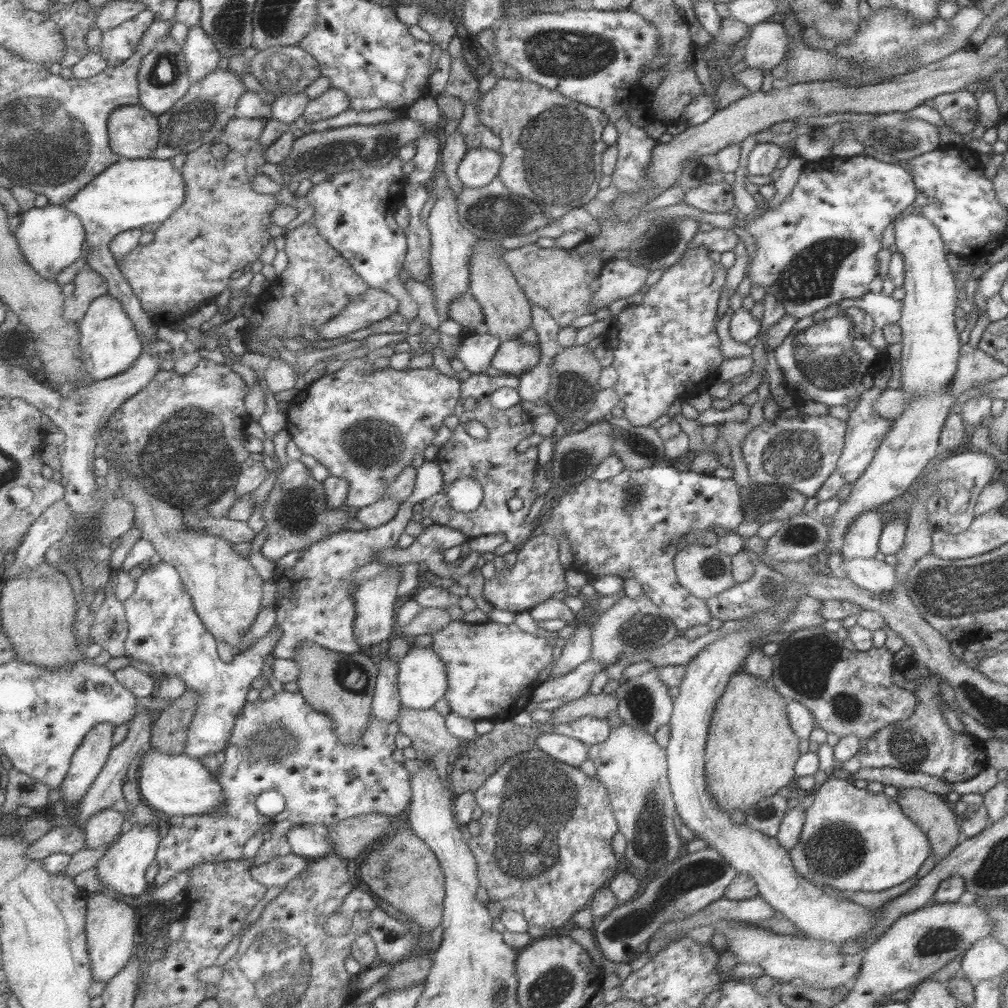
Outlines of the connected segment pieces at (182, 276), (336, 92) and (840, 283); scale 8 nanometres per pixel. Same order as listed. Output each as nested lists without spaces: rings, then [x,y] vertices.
[[[237,116],[235,120],[230,121],[228,128],[224,131],[223,135],[216,139],[216,142],[211,142],[191,152],[182,169],[186,180],[188,180],[188,195],[185,206],[182,206],[181,210],[178,210],[167,222],[162,224],[156,232],[157,237],[152,243],[134,249],[133,252],[130,252],[123,260],[119,261],[120,269],[126,276],[126,279],[134,287],[136,294],[143,302],[144,308],[152,315],[156,324],[169,326],[175,323],[180,324],[185,316],[190,315],[193,308],[199,308],[200,304],[204,304],[204,302],[208,302],[208,300],[213,300],[212,298],[216,299],[222,292],[226,292],[226,288],[231,286],[233,282],[232,278],[234,278],[234,276],[232,276],[232,274],[243,270],[248,264],[252,265],[256,260],[260,259],[262,253],[265,252],[266,248],[273,242],[272,234],[270,234],[270,229],[272,229],[270,227],[274,227],[273,214],[281,204],[284,203],[278,202],[278,198],[280,198],[279,194],[260,194],[260,192],[256,192],[252,187],[252,182],[256,180],[256,176],[262,174],[260,168],[270,162],[270,160],[268,160],[268,149],[270,148],[262,148],[262,142],[260,142],[260,137],[262,137],[262,134],[266,131],[266,125],[268,125],[268,121],[264,123],[261,118]]]
[[[332,87],[324,96],[312,99],[305,118],[308,124],[334,118],[352,108],[352,98],[348,92]]]
[[[863,153],[850,158],[831,154],[820,161],[808,161],[792,193],[777,208],[753,218],[748,215],[750,224],[746,230],[756,245],[756,253],[747,265],[750,285],[776,296],[786,312],[796,319],[811,316],[843,299],[864,296],[871,283],[879,278],[876,255],[882,249],[884,230],[914,203],[916,196],[912,175],[901,164],[883,162]]]

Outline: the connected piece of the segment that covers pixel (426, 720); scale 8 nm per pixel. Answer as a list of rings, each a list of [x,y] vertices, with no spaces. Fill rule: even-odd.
[[[403,704],[397,722],[401,732],[413,740],[412,746],[418,753],[427,753],[428,757],[435,757],[444,751],[453,761],[467,743],[449,730],[447,716],[440,714],[436,708],[415,710]]]

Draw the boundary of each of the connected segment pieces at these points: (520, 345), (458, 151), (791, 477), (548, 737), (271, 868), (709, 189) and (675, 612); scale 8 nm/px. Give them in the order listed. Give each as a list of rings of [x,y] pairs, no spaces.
[[[510,339],[503,342],[499,354],[494,360],[494,368],[510,374],[526,374],[534,370],[542,360],[542,348],[526,344],[520,339]]]
[[[462,128],[450,134],[447,143],[443,148],[442,153],[442,165],[443,172],[448,176],[448,182],[450,182],[450,189],[453,189],[456,194],[461,194],[466,186],[464,181],[460,178],[460,168],[464,158],[468,156],[471,151],[471,146],[466,140],[466,134],[462,132]]]
[[[799,413],[795,417],[784,418],[781,414],[775,420],[764,420],[762,424],[754,426],[750,434],[742,440],[742,455],[746,461],[750,479],[756,484],[785,485],[791,490],[800,492],[807,497],[816,496],[824,482],[837,470],[838,459],[845,447],[845,432],[847,422],[829,414],[809,416]]]
[[[542,733],[538,740],[539,749],[548,752],[560,762],[566,762],[572,766],[582,766],[589,760],[589,748],[582,740],[561,736],[557,733]]]
[[[291,852],[288,855],[276,856],[267,863],[254,866],[254,878],[266,886],[288,886],[308,868],[311,858]]]
[[[725,180],[711,185],[702,185],[686,190],[682,203],[694,206],[703,212],[731,212],[734,204],[733,187]]]
[[[664,460],[656,461],[654,465],[647,466],[638,470],[624,469],[620,474],[610,478],[609,480],[598,482],[592,478],[584,480],[582,483],[578,483],[577,486],[572,487],[566,494],[560,495],[559,505],[553,509],[551,516],[545,524],[544,532],[555,537],[560,534],[566,534],[571,544],[571,552],[573,553],[573,563],[571,569],[578,570],[585,573],[588,577],[606,576],[608,574],[614,576],[620,576],[620,578],[635,578],[643,588],[643,594],[646,594],[652,604],[656,605],[661,610],[662,614],[670,618],[676,628],[680,631],[686,630],[692,626],[708,624],[712,620],[712,614],[708,610],[708,604],[704,599],[700,599],[688,592],[676,578],[674,566],[674,556],[684,548],[684,546],[690,546],[692,542],[686,539],[688,532],[699,532],[701,530],[714,530],[714,528],[724,528],[724,530],[734,530],[738,528],[740,524],[745,520],[744,510],[742,510],[742,496],[740,496],[739,487],[734,479],[716,478],[714,474],[697,473],[690,469],[688,471],[680,471],[676,469],[673,462]]]

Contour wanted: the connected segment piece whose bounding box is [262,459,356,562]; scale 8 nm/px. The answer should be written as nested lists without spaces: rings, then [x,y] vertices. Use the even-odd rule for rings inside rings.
[[[302,459],[289,460],[279,476],[277,486],[265,501],[263,517],[268,539],[262,546],[262,553],[271,561],[279,561],[296,550],[304,550],[316,542],[322,542],[334,534],[348,530],[348,522],[356,514],[348,509],[332,507],[328,503],[325,482],[316,479],[313,470]]]

